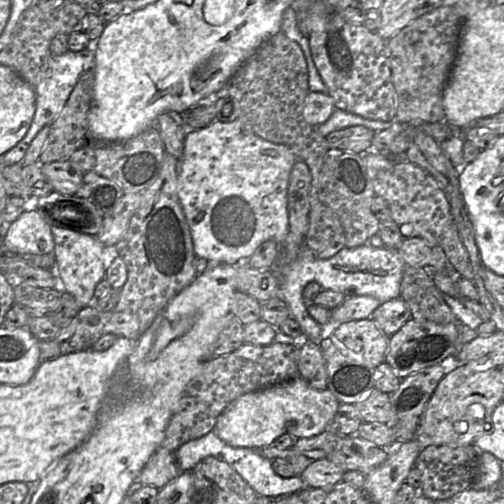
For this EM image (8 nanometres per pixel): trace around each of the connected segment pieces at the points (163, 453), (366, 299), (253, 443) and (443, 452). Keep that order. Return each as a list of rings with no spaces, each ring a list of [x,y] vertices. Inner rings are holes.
[[[158,448],[144,464],[137,481],[161,489],[180,473],[175,451]]]
[[[346,296],[341,305],[331,310],[329,322],[322,326],[324,334],[332,335],[335,327],[343,322],[371,318],[372,313],[380,304],[378,299],[371,296]]]
[[[298,375],[239,396],[218,416],[213,430],[221,440],[233,447],[261,449],[272,445],[283,434],[298,439],[324,432],[339,404],[329,389],[314,389]]]
[[[430,445],[423,448],[414,463],[421,475],[420,494],[432,500],[443,500],[470,488],[475,480],[477,462],[478,450],[474,446]]]

